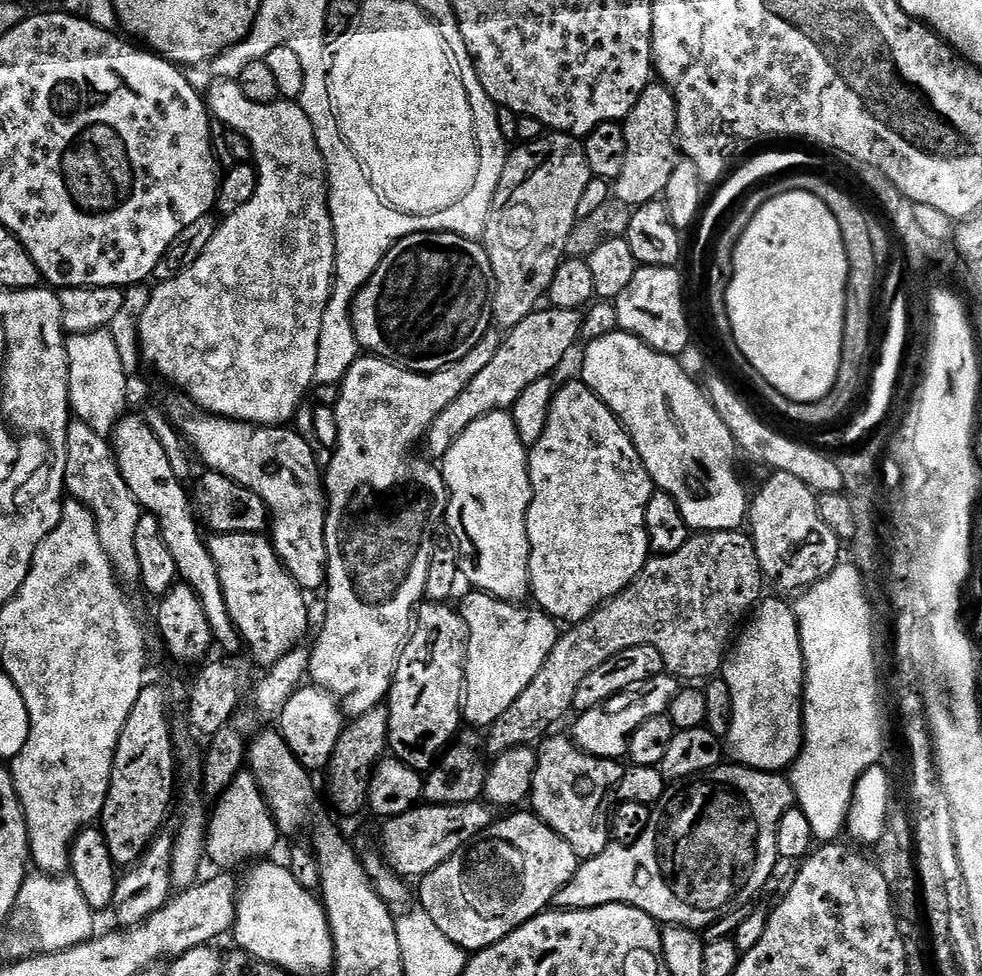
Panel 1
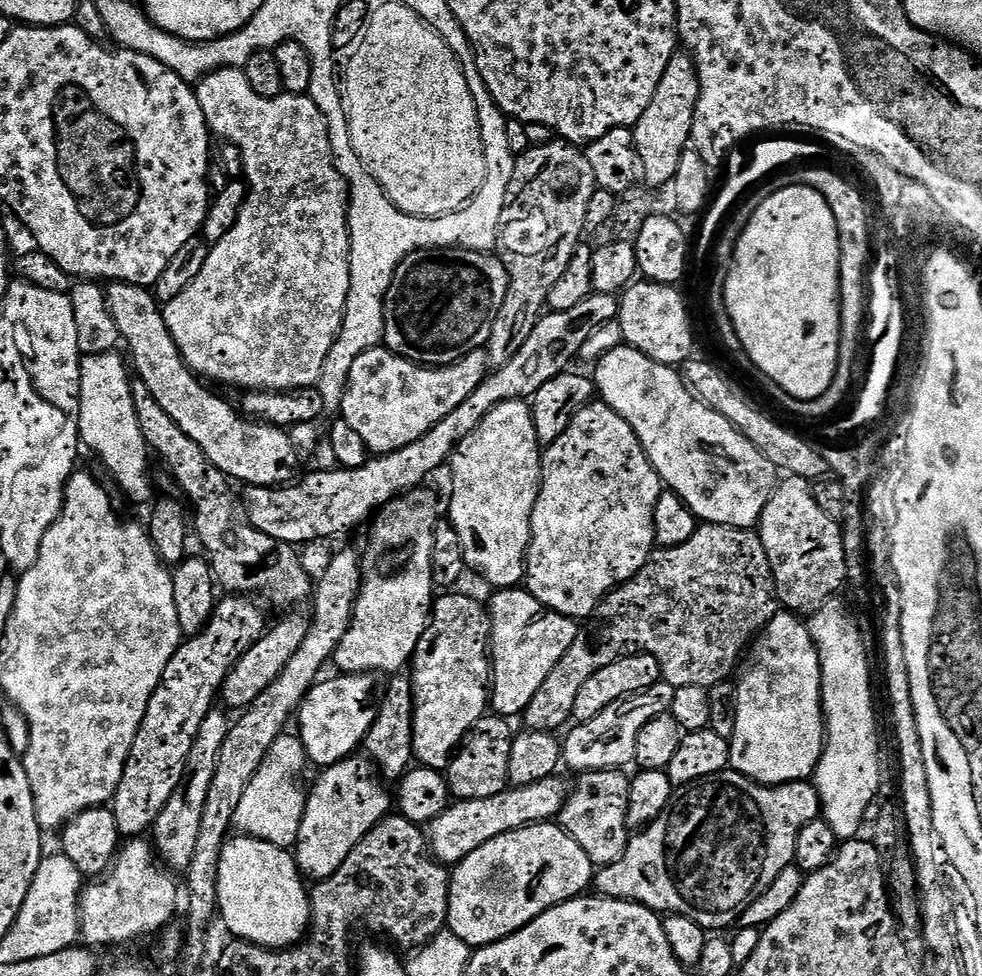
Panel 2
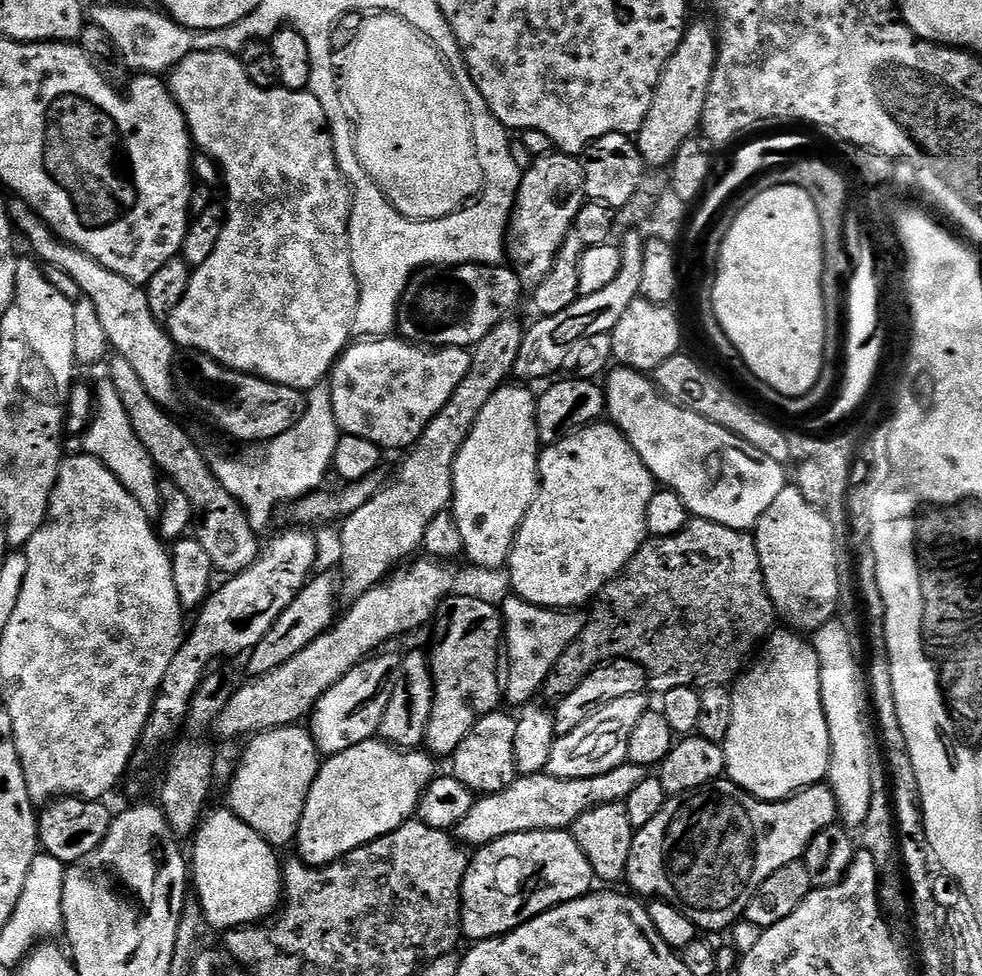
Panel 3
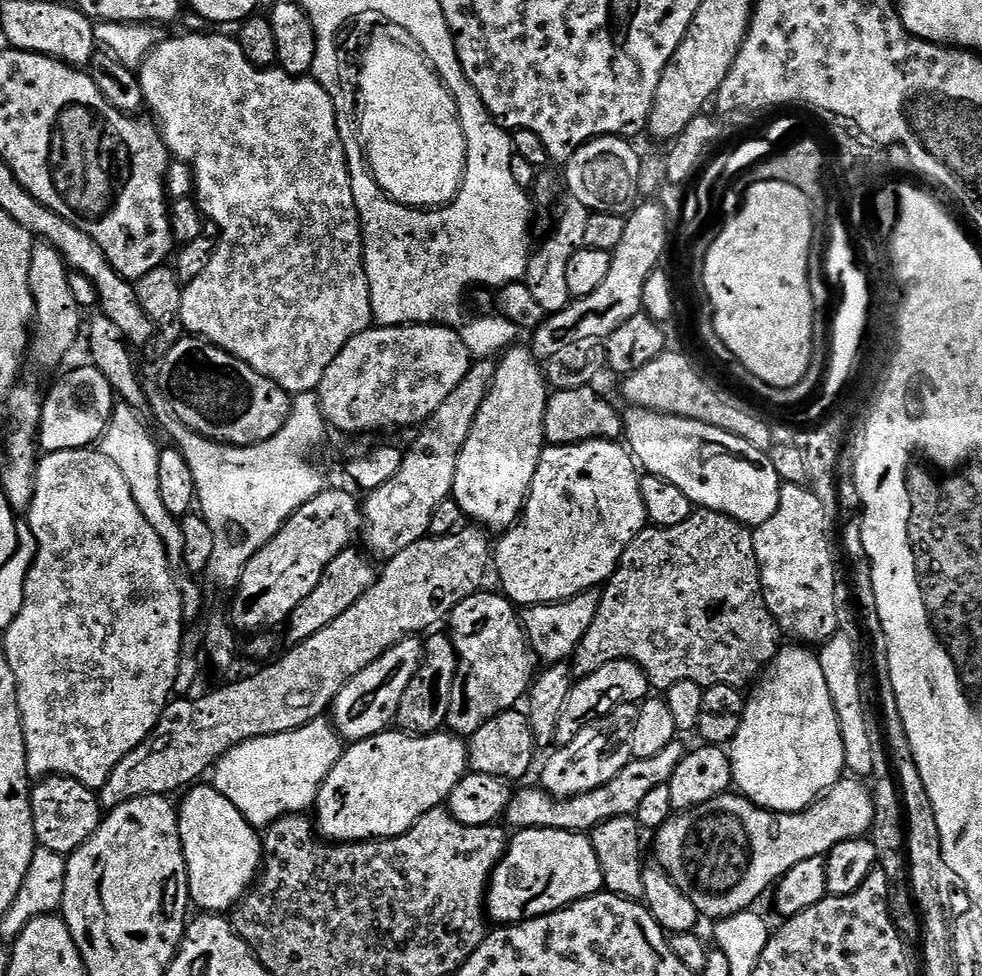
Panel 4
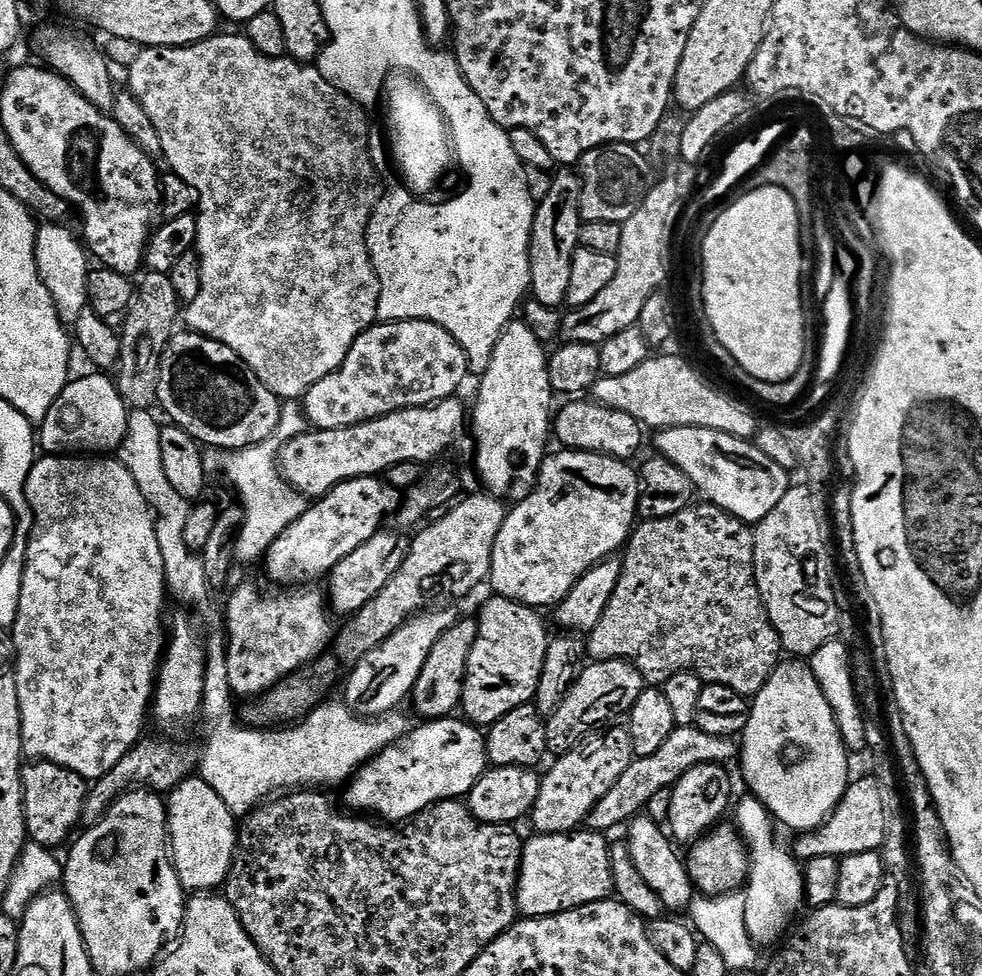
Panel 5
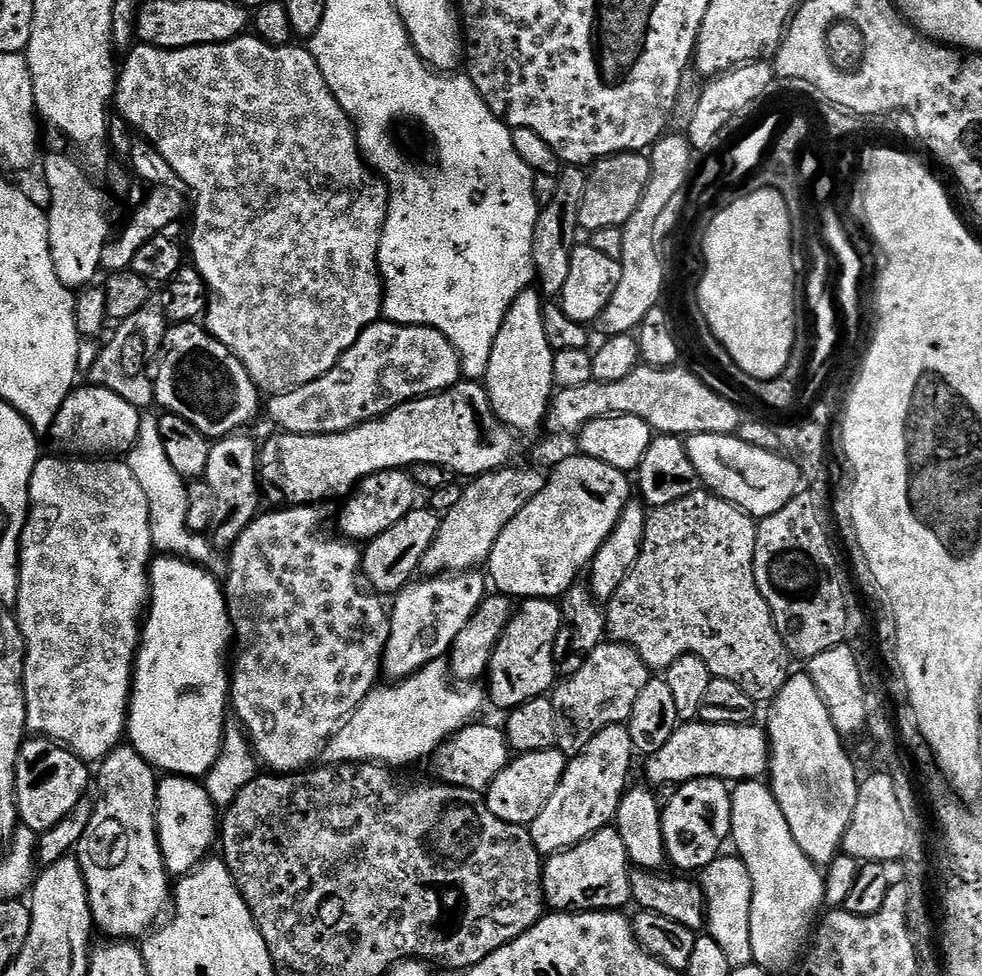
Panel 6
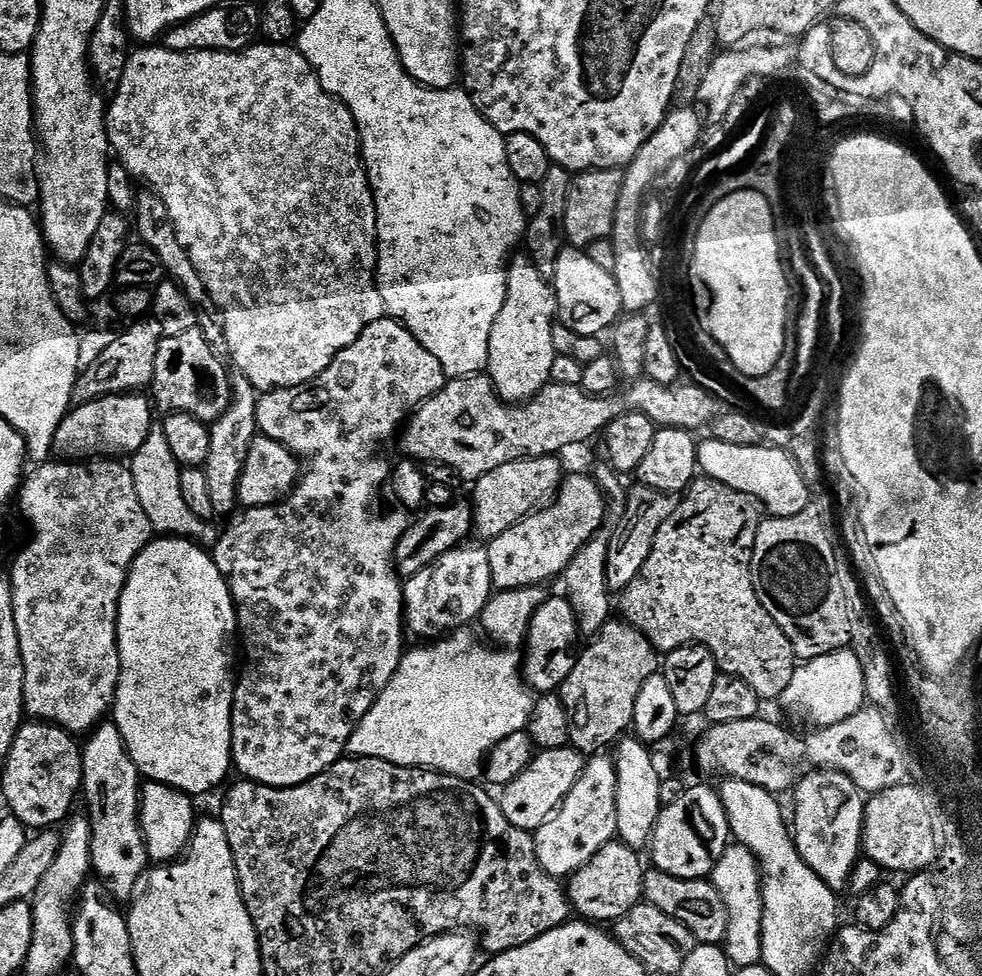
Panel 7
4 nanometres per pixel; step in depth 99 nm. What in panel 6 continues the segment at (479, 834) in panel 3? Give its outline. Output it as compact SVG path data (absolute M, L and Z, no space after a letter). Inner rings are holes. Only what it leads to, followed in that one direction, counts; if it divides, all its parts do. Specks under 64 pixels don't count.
M684 722L681 723L675 730L674 734L670 734L670 742L666 742L666 746L662 746L662 750L658 750L654 755L647 757L644 772L648 775L647 783L652 786L657 786L662 783L674 783L676 785L685 784L691 780L701 780L702 778L714 778L725 782L756 782L761 779L768 771L768 734L763 727L759 728L759 723L753 722L750 724L705 724L703 722Z

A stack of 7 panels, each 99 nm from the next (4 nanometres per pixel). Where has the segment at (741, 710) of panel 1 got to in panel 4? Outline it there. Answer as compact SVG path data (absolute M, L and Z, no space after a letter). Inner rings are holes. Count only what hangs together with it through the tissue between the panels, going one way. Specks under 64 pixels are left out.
M785 643L760 673L752 690L747 693L738 734L730 745L735 787L759 808L770 812L800 812L828 792L846 772L842 730L830 698L830 686L826 686L826 674L822 674L819 655L803 643Z

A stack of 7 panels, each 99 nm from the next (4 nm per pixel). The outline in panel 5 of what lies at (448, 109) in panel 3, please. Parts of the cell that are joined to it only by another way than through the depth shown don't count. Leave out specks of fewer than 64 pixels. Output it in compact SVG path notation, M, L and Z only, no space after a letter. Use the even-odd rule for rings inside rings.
M396 74L386 84L386 104L388 100L388 128L392 131L392 152L396 155L396 164L409 184L411 191L416 194L428 194L432 187L445 179L444 171L449 171L454 160L452 142L448 135L448 125L444 123L444 115L436 108L427 92L415 80L404 74Z

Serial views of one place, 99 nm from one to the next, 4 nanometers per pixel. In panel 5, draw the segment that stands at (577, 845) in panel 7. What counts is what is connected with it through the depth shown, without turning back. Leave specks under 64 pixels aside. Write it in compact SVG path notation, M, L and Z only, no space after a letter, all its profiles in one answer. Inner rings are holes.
M605 727L583 737L565 756L555 757L552 769L543 773L540 793L530 813L530 821L540 834L562 834L579 829L602 798L622 778L634 759L632 739L627 727Z

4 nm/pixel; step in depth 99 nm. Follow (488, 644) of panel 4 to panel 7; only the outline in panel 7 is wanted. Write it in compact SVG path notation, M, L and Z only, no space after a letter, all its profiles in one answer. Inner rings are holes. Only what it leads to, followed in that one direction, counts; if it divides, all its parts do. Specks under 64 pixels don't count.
M563 595L547 597L544 605L533 616L526 639L530 648L529 657L526 652L524 660L524 676L533 693L552 694L559 691L576 665L576 652L569 647L575 642L576 636L579 637L579 634L577 616L567 597Z

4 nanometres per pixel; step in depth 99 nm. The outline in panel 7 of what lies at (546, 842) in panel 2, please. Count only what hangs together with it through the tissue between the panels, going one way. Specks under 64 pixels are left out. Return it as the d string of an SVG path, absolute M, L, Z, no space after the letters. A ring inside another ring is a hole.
M613 842L602 846L602 850L598 854L594 854L594 858L590 858L590 862L586 866L579 868L578 871L572 873L566 884L568 893L568 902L573 909L576 908L581 912L583 919L588 922L604 922L600 920L609 920L615 922L623 918L625 914L636 904L641 903L644 894L644 874L645 865L640 865L641 857L632 848L627 848L625 844Z

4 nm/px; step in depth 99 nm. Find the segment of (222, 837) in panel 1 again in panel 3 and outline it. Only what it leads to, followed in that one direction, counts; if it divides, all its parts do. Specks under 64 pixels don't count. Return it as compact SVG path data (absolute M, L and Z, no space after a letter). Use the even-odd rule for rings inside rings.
M304 726L258 732L245 744L248 745L240 756L240 765L235 765L232 779L227 785L227 807L266 843L283 850L296 839L310 786L314 786L314 778L322 763L321 753L316 750L311 731Z

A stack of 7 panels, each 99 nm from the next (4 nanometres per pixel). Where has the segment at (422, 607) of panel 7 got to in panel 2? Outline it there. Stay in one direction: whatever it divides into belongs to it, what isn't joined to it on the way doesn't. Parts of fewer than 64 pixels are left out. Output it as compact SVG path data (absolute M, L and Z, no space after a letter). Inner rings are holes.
M336 674L333 680L323 680L305 693L294 716L294 724L300 727L298 739L304 747L307 763L317 764L320 770L349 759L352 750L366 735L374 717L372 712L368 713L368 707L376 692L377 677L372 674Z

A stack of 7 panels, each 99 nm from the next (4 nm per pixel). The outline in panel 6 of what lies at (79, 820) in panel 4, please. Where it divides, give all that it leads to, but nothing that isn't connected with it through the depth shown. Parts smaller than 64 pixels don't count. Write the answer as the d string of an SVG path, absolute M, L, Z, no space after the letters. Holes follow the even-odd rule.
M25 739L20 745L20 753L16 755L14 799L19 823L37 834L50 830L50 826L58 826L58 822L62 822L62 818L66 818L66 814L70 814L70 810L85 799L87 792L84 791L88 784L90 788L88 768L85 761L55 740Z

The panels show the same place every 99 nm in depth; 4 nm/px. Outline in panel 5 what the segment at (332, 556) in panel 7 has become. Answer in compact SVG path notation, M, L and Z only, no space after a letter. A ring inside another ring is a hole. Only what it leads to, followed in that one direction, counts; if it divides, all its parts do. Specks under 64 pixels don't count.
M425 320L377 322L367 328L354 342L342 366L326 378L322 378L322 382L318 382L304 395L302 407L313 429L349 428L403 408L426 408L437 404L439 400L451 400L459 393L456 391L463 386L467 376L470 376L470 369L466 354L462 346L454 342L452 335L442 330L442 326ZM240 584L236 589L233 587L231 589L232 597L228 600L228 628L226 627L226 643L228 645L228 665L230 666L230 674L228 675L228 681L232 687L233 693L237 697L240 696L253 696L252 698L259 698L264 695L265 692L268 692L274 687L275 684L279 684L281 680L285 680L287 676L299 673L300 668L305 664L305 666L311 665L313 661L317 659L325 651L324 648L333 643L334 640L334 628L332 632L332 620L333 617L330 615L329 609L324 608L312 608L312 592L308 586L284 586L279 590L272 590L276 592L268 592L260 600L260 592L252 584Z

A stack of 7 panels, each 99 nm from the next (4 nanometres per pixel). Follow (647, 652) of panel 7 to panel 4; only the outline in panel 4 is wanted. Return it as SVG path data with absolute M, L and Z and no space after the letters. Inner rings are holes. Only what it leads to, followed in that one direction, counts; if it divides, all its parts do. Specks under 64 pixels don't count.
M615 660L606 662L606 666L598 666L594 674L579 677L568 691L566 706L562 706L562 714L558 718L555 743L563 746L574 742L576 733L585 724L609 716L615 708L622 704L639 705L649 695L648 676L632 660Z

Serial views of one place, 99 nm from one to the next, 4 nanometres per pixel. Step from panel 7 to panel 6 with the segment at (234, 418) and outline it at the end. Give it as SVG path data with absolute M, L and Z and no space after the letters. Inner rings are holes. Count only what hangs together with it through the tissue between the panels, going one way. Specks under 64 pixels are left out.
M247 431L233 432L230 436L221 436L212 444L210 458L206 458L206 470L203 481L210 486L214 494L214 522L210 529L210 543L213 549L231 549L232 543L255 520L260 508L260 488L258 477L258 444L248 437Z

